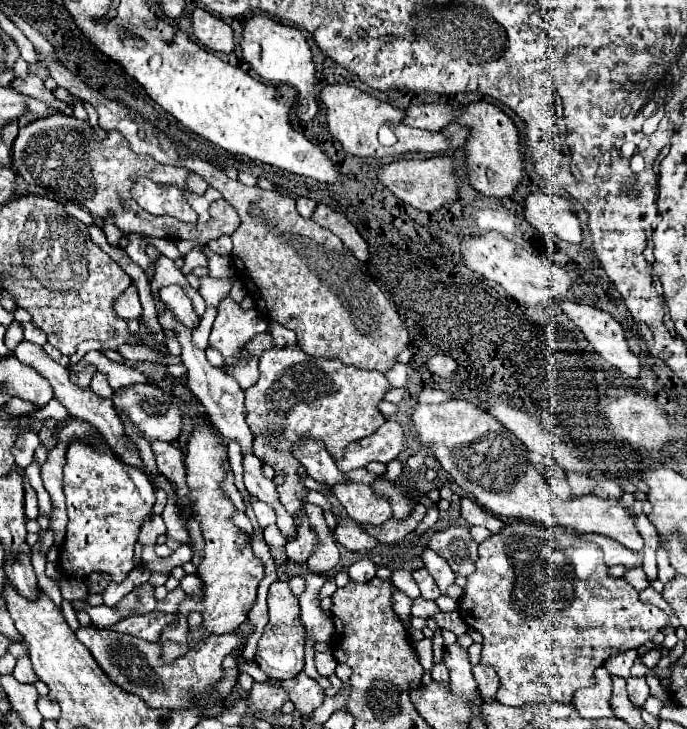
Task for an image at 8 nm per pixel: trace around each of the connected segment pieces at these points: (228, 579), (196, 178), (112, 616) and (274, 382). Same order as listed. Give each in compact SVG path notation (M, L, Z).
M205 413L191 415L193 431L187 439L187 455L185 455L185 467L187 467L187 485L191 489L191 497L195 503L195 515L201 521L203 537L205 537L205 557L199 565L199 575L205 583L205 595L203 601L197 601L193 597L187 597L181 607L181 619L177 627L169 627L169 631L161 633L163 643L163 657L165 661L173 661L175 657L183 655L187 651L187 615L191 611L199 611L205 617L205 631L197 631L197 637L209 635L209 633L225 633L237 629L245 619L249 609L257 601L257 587L265 577L265 565L263 561L253 553L251 539L245 543L243 549L239 549L237 541L243 529L239 529L233 523L233 515L237 513L235 503L227 497L227 493L221 489L221 483L227 479L227 445L225 437L219 433L219 429L207 419Z
M191 173L191 175L189 175L189 179L187 179L187 187L189 187L189 191L193 191L193 193L201 195L201 193L205 193L205 189L207 189L209 185L205 183L205 179L203 179L201 175Z
M77 599L77 601L71 601L73 609L75 611L83 611L91 617L91 623L99 629L105 629L105 627L113 627L115 623L119 623L123 617L119 611L115 611L113 607L107 607L107 605L89 605L85 599Z
M299 347L269 349L259 359L261 377L257 385L245 391L247 423L253 433L253 449L263 465L283 473L283 485L275 485L281 505L297 521L295 537L287 541L287 555L295 563L305 563L319 545L317 533L309 525L309 517L301 511L309 489L303 485L307 471L291 453L291 447L301 439L319 439L325 443L329 455L339 461L349 443L373 435L385 417L377 409L385 393L391 389L389 381L379 371L363 371L345 367L337 359L321 359L305 355Z

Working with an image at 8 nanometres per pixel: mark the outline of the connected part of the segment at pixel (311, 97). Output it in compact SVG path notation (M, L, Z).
M253 17L243 27L241 49L245 61L255 69L255 73L263 79L273 83L287 83L297 89L297 117L301 121L309 121L317 115L319 103L315 99L315 83L317 83L317 69L313 63L313 53L307 45L305 35L291 25L277 23L269 17Z

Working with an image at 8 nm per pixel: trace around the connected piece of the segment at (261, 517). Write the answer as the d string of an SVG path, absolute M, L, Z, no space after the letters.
M255 501L253 503L253 511L255 511L255 517L257 517L257 523L261 527L267 527L267 525L273 525L277 521L277 515L273 511L273 507L269 503L263 503L263 501Z

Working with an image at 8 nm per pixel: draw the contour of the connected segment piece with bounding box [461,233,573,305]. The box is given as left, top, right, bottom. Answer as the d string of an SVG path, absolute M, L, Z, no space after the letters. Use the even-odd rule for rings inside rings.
M485 233L479 237L465 237L461 241L461 253L463 261L469 269L481 273L483 277L497 281L507 293L511 293L517 301L525 305L541 305L549 301L561 301L567 297L567 291L573 287L571 275L555 265L539 259L533 253L527 253L519 245L511 243L499 233Z

